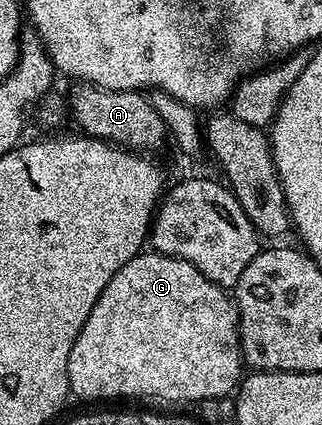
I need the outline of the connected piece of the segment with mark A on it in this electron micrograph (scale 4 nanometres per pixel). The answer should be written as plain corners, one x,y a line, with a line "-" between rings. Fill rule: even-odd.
89,84
75,87
70,94
70,110
78,121
77,129
83,135
135,152
154,152
150,150
156,149
162,141
167,141
168,131
164,120
149,104
145,93
137,90
102,90

